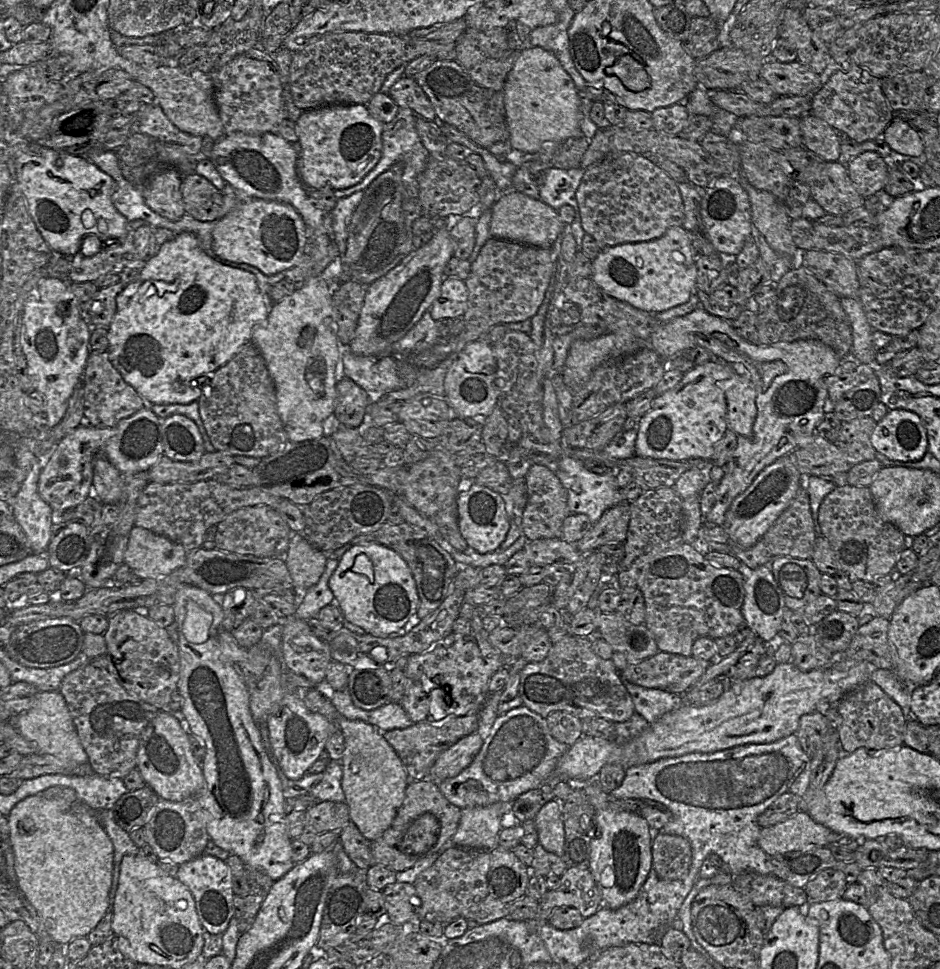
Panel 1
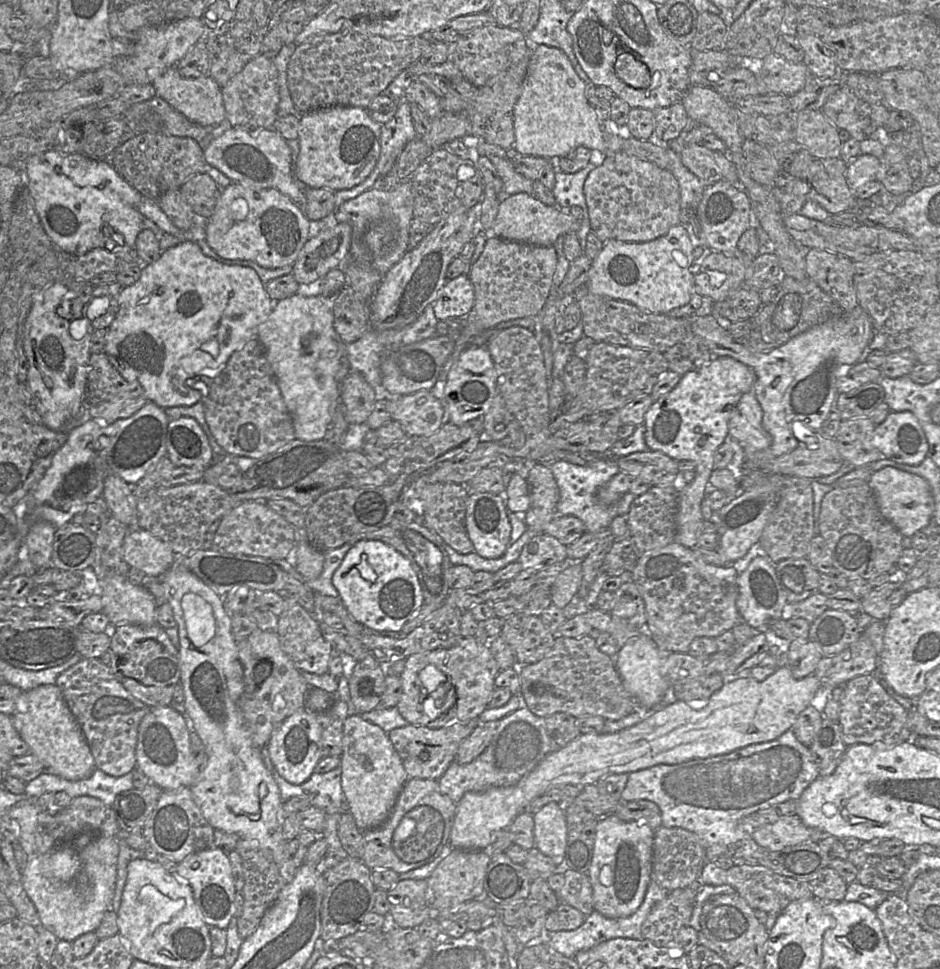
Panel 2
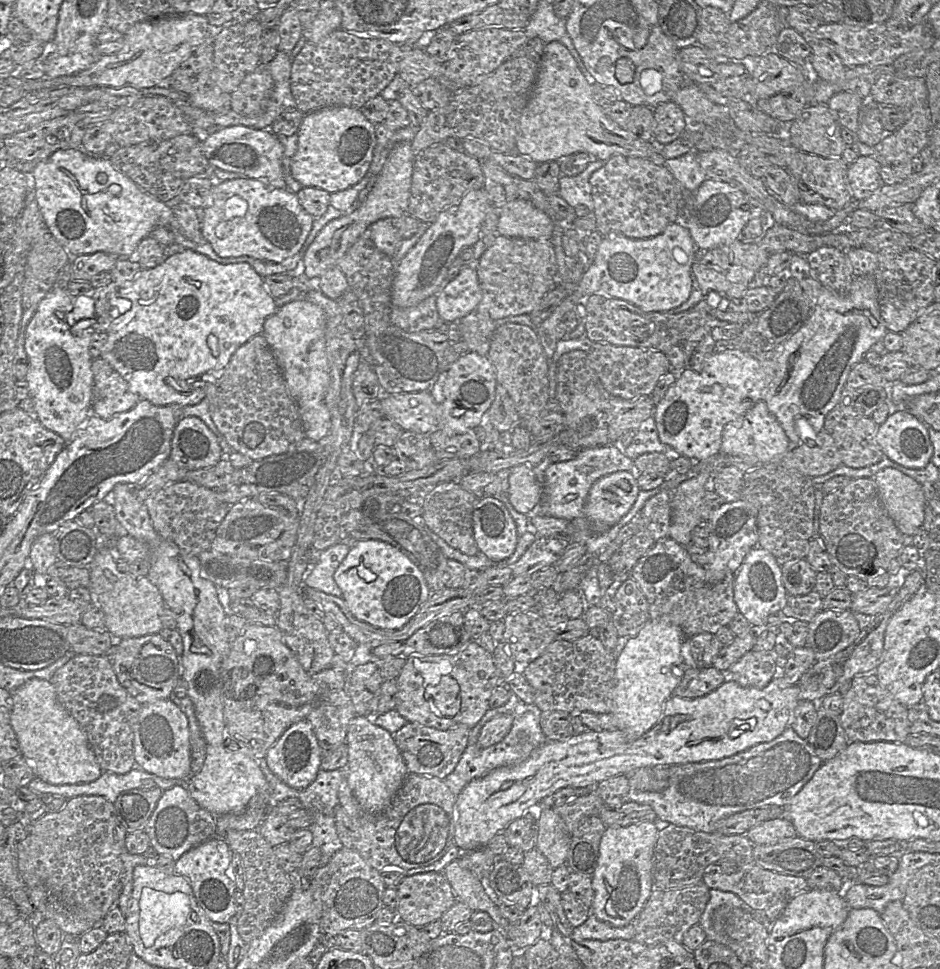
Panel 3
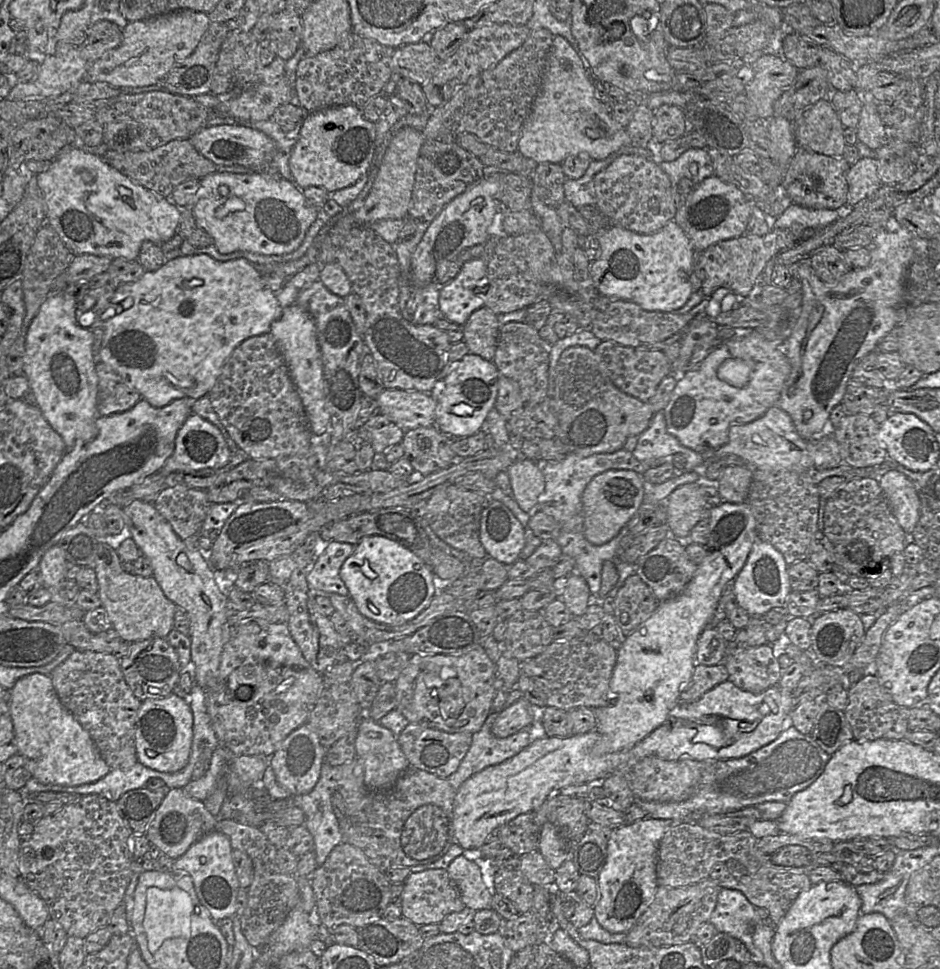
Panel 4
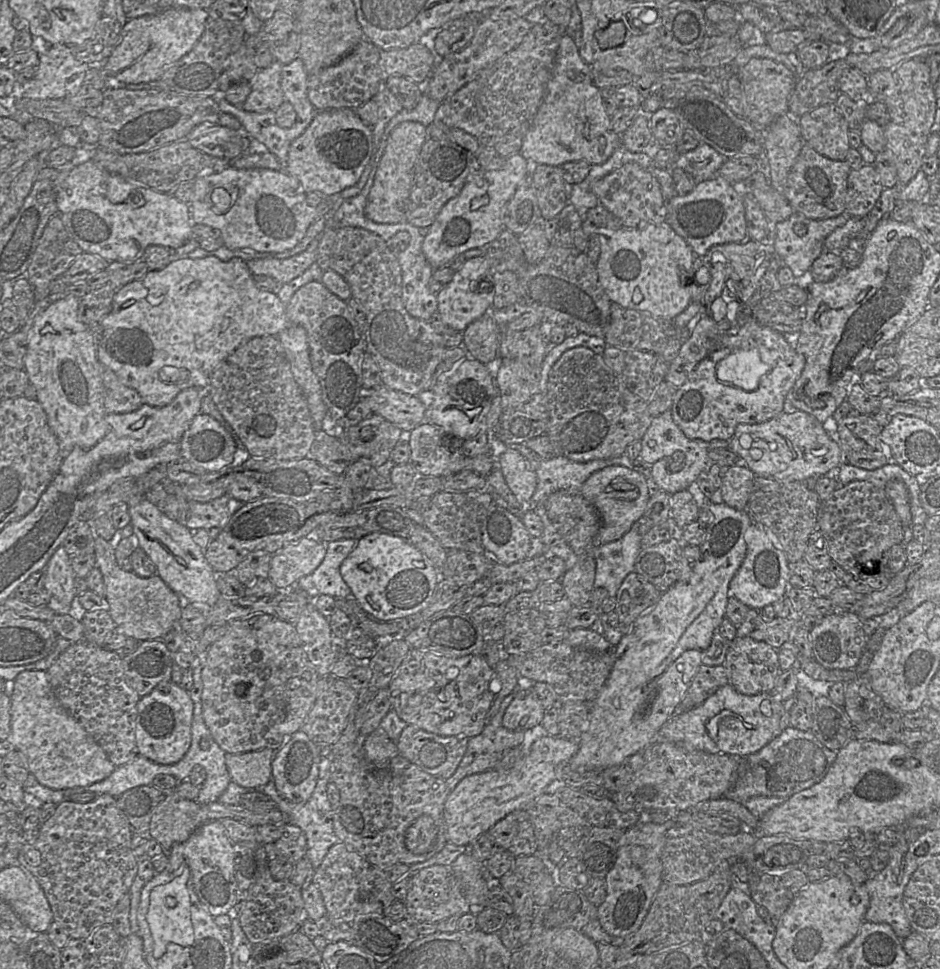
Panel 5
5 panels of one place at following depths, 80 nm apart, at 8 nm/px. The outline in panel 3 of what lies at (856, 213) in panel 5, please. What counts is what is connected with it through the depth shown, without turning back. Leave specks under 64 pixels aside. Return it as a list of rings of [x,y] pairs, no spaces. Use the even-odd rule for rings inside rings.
[[[861,156],[849,164],[848,182],[853,200],[871,196],[882,185],[880,161],[871,156]]]

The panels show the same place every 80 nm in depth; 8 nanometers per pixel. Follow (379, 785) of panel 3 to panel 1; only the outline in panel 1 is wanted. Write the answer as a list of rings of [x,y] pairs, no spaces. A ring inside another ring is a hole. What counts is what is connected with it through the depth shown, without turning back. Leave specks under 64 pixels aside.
[[[343,716],[337,719],[337,727],[341,729],[345,740],[341,759],[342,789],[349,807],[350,820],[365,838],[374,841],[392,825],[410,779],[398,754],[377,727]]]

